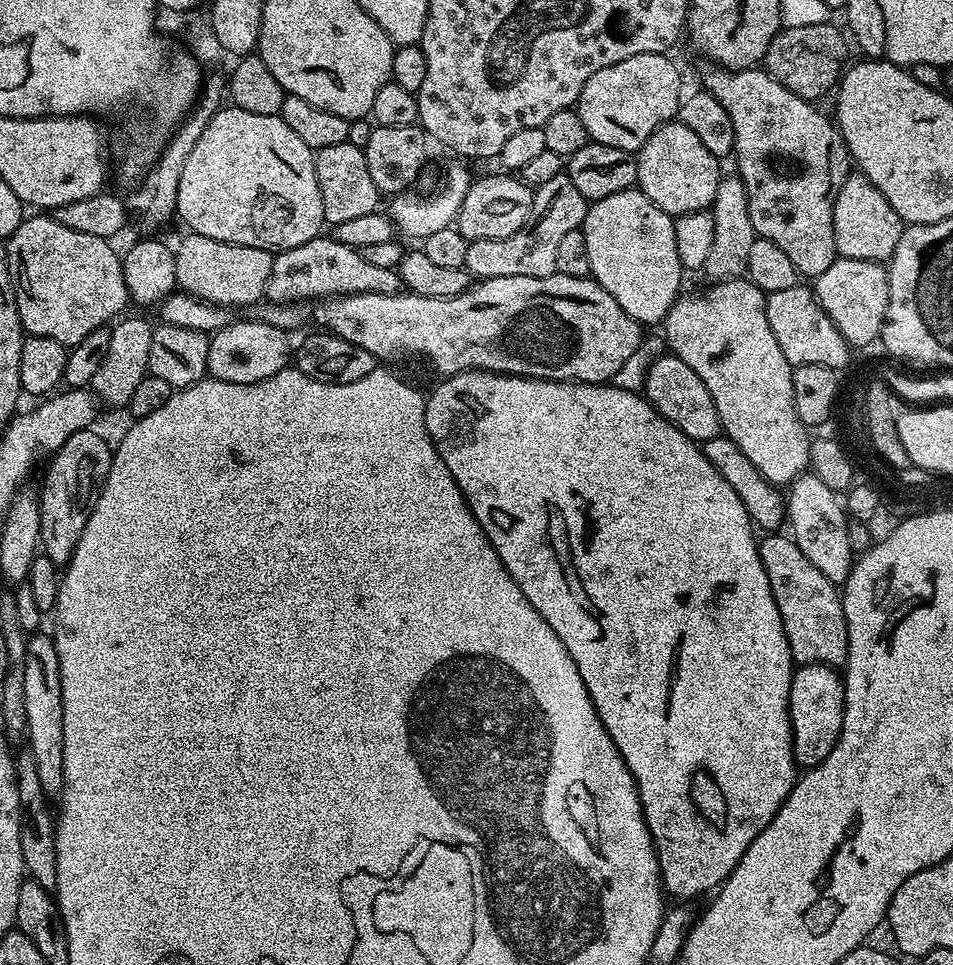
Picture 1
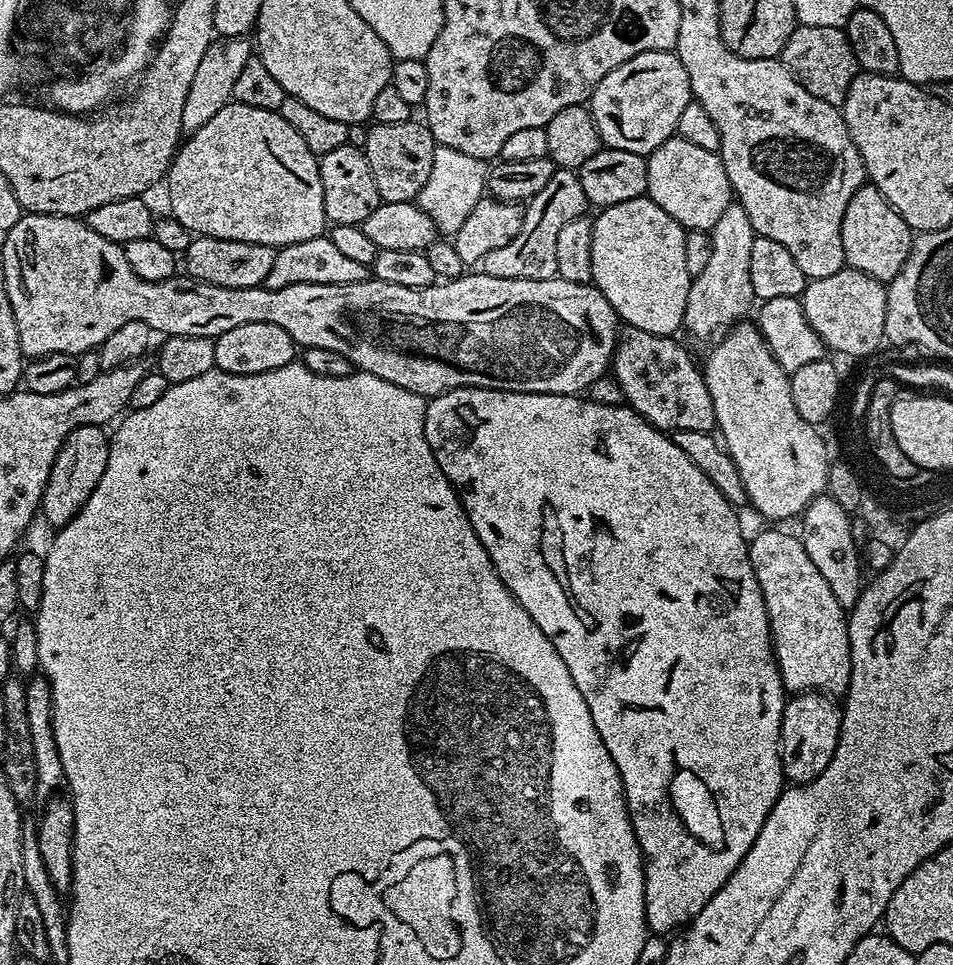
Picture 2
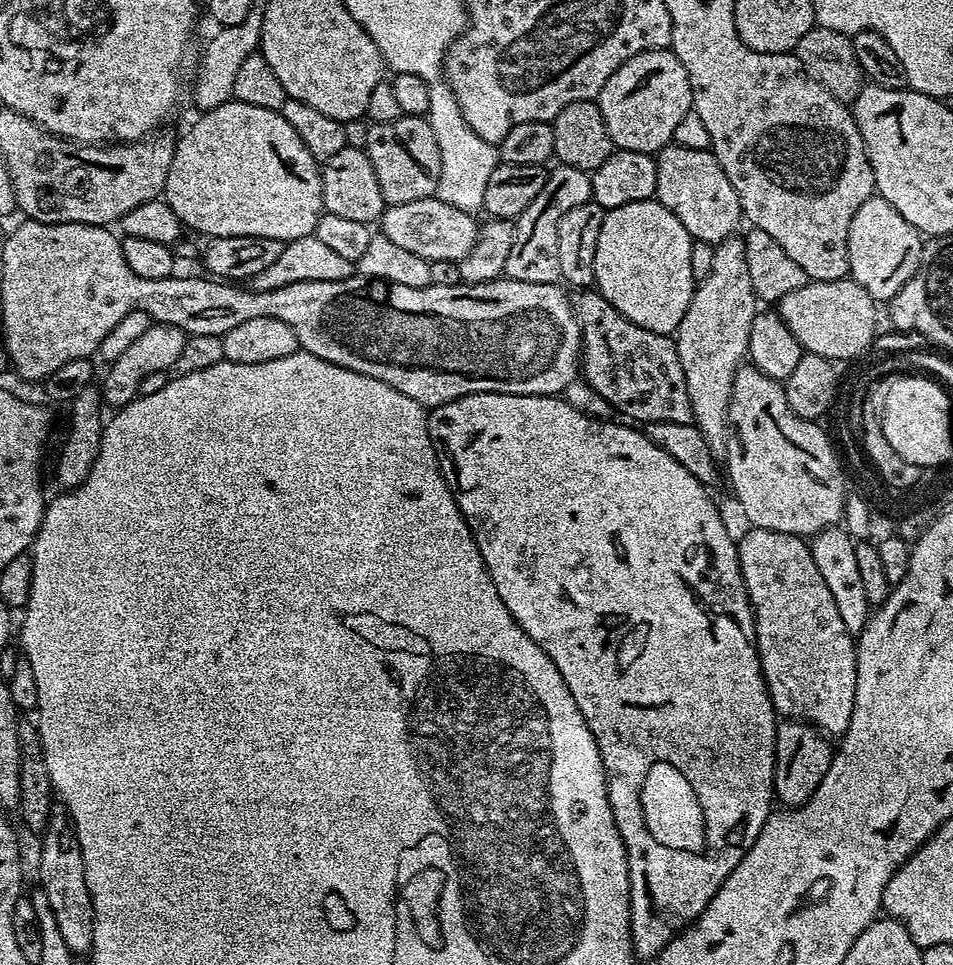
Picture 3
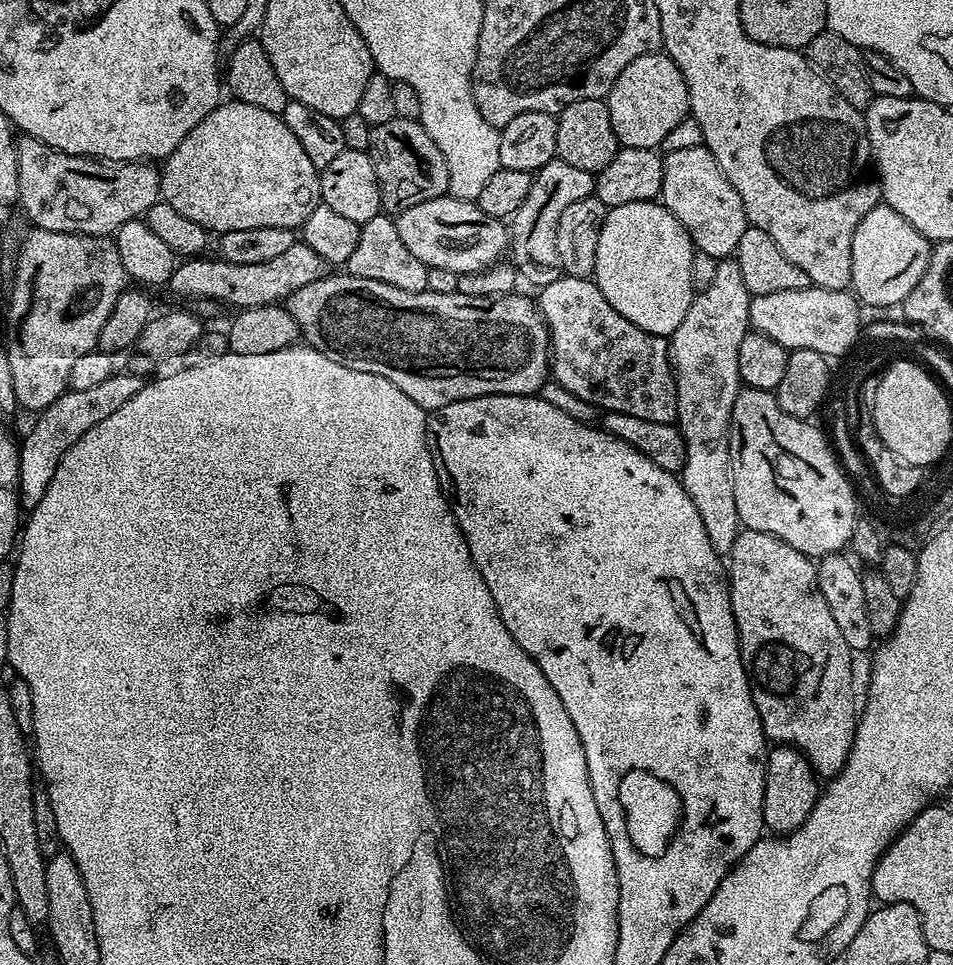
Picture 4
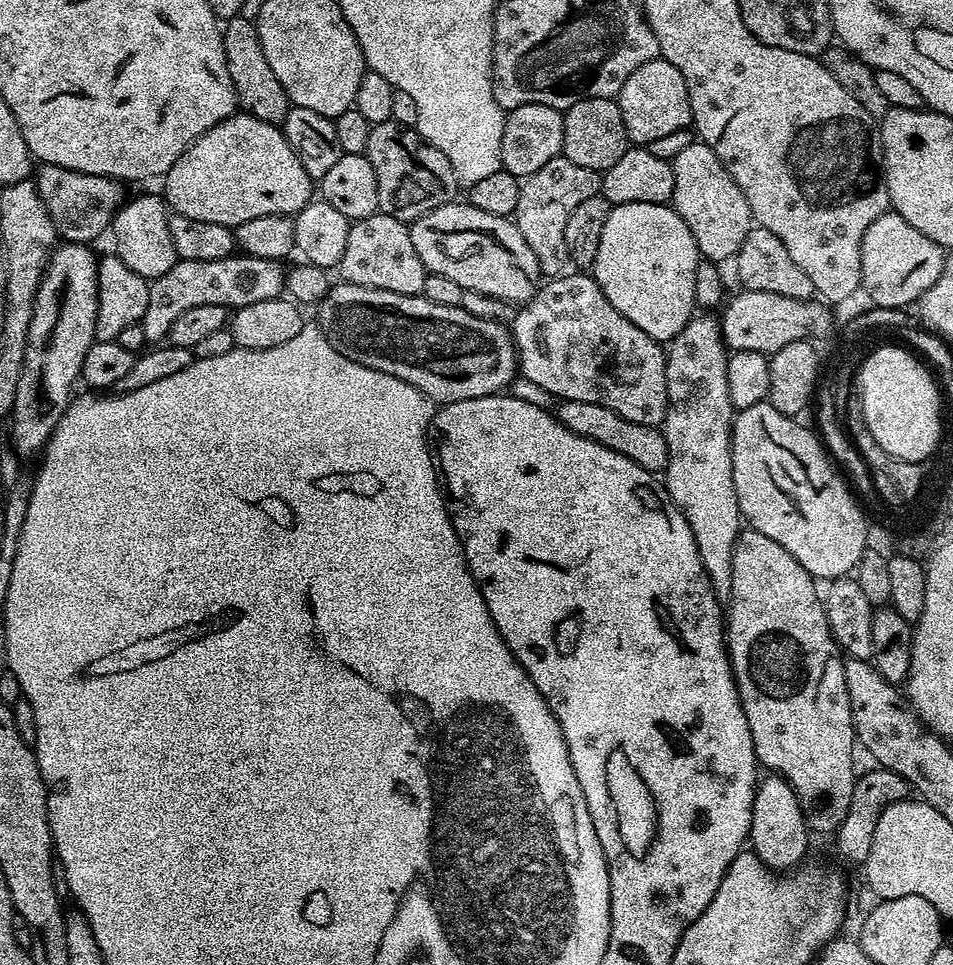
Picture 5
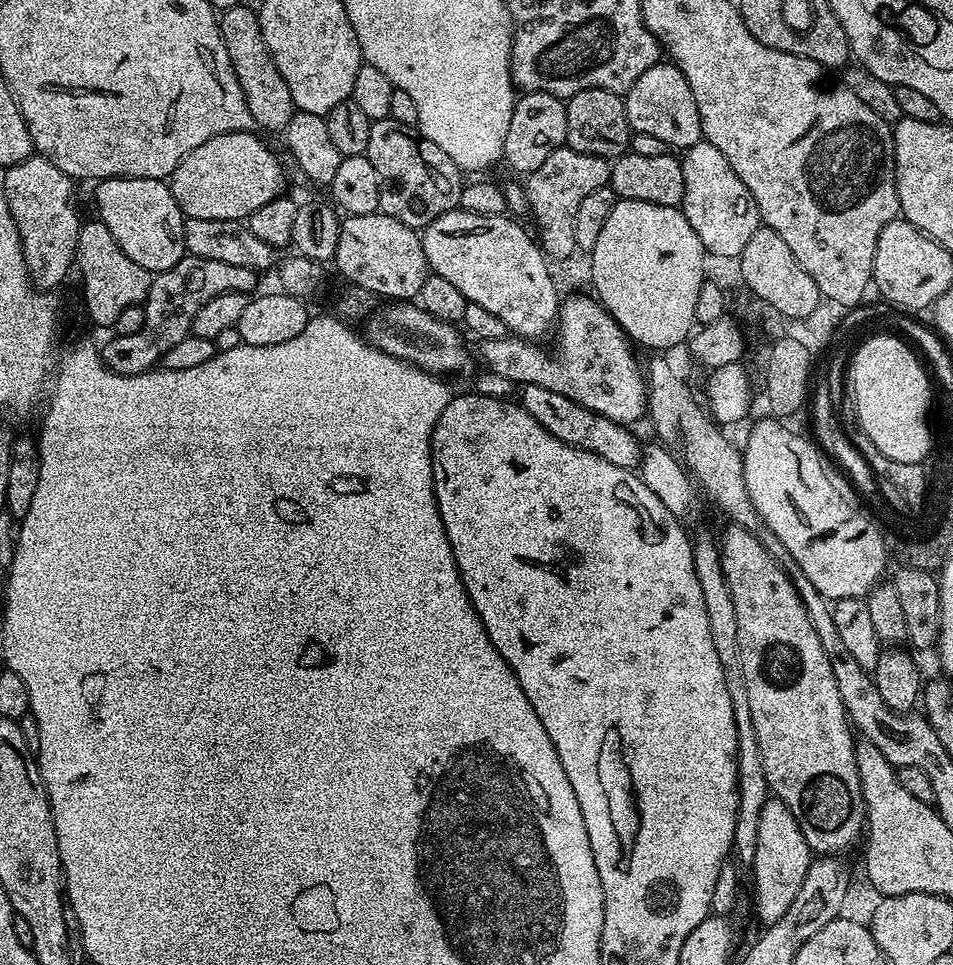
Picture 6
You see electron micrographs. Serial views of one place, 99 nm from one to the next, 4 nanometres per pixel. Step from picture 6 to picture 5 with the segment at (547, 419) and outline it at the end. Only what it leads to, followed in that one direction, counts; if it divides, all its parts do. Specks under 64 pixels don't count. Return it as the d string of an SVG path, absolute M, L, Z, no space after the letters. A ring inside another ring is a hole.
M561 400L555 405L554 415L562 422L562 426L566 426L566 430L574 430L574 434L582 434L582 438L591 438L594 442L630 458L630 462L638 462L638 466L642 466L647 472L660 474L668 467L666 438L659 427L630 422L614 414L614 410L606 410L606 406L598 406L594 402Z

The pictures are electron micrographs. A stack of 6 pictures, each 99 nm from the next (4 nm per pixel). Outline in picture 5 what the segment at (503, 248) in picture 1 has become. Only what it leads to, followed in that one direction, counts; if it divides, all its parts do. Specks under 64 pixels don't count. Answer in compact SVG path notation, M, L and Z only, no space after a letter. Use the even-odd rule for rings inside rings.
M562 154L546 162L542 170L523 177L514 219L518 230L522 230L522 238L526 238L526 246L534 250L534 258L538 258L538 266L545 277L555 278L567 269L564 267L569 267L566 222L570 219L574 206L600 192L601 179L601 173L586 170L586 166L570 162Z

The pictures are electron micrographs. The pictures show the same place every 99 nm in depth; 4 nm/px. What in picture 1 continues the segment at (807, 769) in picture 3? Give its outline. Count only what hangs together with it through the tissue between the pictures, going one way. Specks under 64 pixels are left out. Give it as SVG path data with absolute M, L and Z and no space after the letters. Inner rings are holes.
M801 664L790 682L788 713L792 723L792 756L801 769L817 768L834 750L842 734L844 682L841 673L827 664Z

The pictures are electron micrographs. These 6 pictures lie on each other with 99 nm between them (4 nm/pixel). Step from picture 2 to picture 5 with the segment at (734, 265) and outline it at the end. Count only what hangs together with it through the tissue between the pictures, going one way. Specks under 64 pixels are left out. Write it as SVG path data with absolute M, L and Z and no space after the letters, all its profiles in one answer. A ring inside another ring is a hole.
M696 314L673 340L667 341L664 358L668 409L664 415L662 431L668 447L668 467L664 469L662 479L668 487L667 499L675 504L677 510L684 515L694 534L694 542L698 546L702 566L710 578L710 586L714 590L716 599L721 602L727 602L732 596L734 550L736 539L742 531L738 494L734 490L734 478L732 477L734 409L730 402L730 386L726 386L726 366L729 355L724 335L720 332L719 319L712 314Z

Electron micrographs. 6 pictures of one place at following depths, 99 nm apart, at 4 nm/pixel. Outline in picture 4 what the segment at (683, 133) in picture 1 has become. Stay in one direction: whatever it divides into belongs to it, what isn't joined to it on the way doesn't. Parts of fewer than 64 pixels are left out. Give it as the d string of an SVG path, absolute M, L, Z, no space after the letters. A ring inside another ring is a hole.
M693 146L667 153L663 161L659 199L670 210L670 214L682 222L695 251L710 254L717 262L731 257L750 225L742 198L738 198L738 190L730 186L730 178L722 174L722 166L718 166L714 154L703 146Z

